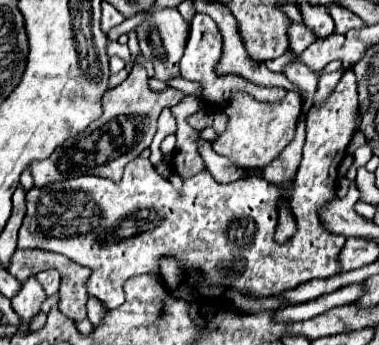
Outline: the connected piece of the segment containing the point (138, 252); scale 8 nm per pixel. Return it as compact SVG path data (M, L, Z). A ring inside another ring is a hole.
M347 70L343 72L331 96L321 106L313 104L305 116L307 142L303 146L303 160L299 164L292 192L281 192L281 188L257 174L231 184L219 184L213 180L209 172L201 172L193 178L187 178L183 182L183 188L175 190L167 178L155 172L149 160L137 158L127 164L125 176L119 184L99 176L81 176L53 182L41 188L31 188L27 192L27 214L19 232L19 248L43 248L87 266L91 270L91 276L87 280L87 292L89 296L95 296L105 308L117 308L121 304L125 280L139 274L159 276L159 260L165 256L173 256L179 262L181 278L199 280L207 286L233 288L245 296L255 298L283 294L313 278L335 276L341 272L337 260L345 244L345 236L335 236L323 228L319 220L319 208L325 206L331 198L335 198L335 186L339 180L337 168L345 158L347 144L353 138L357 108L359 102L355 74ZM281 198L287 198L289 202L293 200L293 216L297 222L297 230L287 244L279 246L273 240L273 232L277 228L277 208Z

